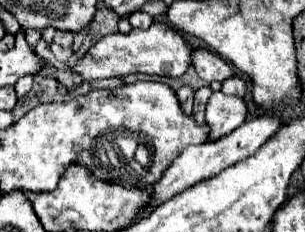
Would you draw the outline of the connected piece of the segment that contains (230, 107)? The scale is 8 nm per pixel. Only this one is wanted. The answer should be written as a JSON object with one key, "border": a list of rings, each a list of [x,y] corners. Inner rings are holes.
{"border":[[[212,93],[206,105],[206,123],[210,127],[210,139],[220,139],[246,121],[246,103],[240,97]]]}

